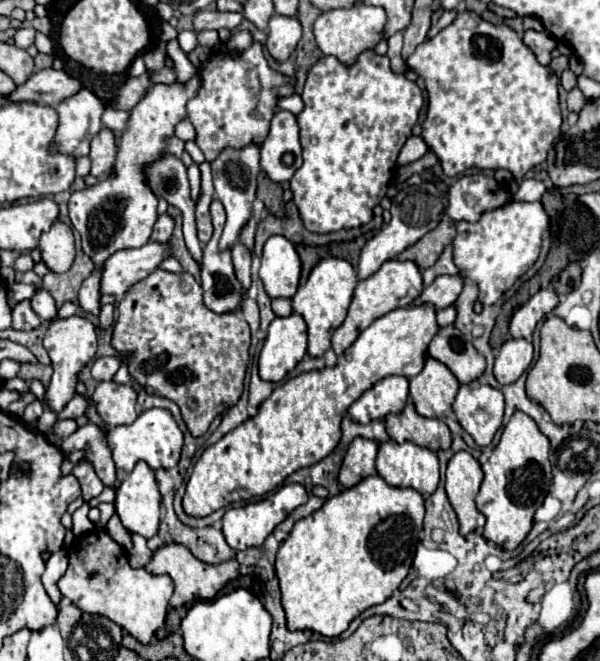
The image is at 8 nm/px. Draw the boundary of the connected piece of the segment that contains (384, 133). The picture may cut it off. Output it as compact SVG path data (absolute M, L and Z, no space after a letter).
M371 49L359 55L353 65L343 65L335 57L319 59L307 75L303 87L303 113L297 115L303 145L303 167L291 179L293 201L301 221L313 233L331 233L339 229L361 227L371 221L373 207L385 197L385 191L397 171L397 153L401 151L423 107L423 93L417 83L397 75L389 67L389 57L379 57Z

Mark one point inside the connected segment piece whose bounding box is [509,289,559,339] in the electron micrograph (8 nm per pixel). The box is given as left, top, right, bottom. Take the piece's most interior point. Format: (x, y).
(523, 323)

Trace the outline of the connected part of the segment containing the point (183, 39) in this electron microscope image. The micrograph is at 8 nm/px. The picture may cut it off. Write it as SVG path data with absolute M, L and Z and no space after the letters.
M179 31L177 39L179 39L179 45L181 45L183 53L191 53L199 45L195 31Z

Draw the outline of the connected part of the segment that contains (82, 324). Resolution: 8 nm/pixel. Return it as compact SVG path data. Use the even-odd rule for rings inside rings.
M73 315L69 319L55 319L49 329L47 329L47 335L43 339L43 345L51 357L51 365L55 369L53 373L53 379L51 379L51 385L45 393L45 401L59 413L67 401L75 395L75 383L77 383L77 373L81 371L81 367L91 361L95 357L95 351L97 351L97 337L95 337L95 327L91 321L87 321L85 317L79 317L79 315Z

